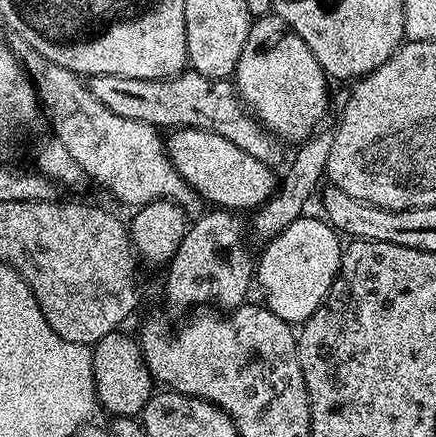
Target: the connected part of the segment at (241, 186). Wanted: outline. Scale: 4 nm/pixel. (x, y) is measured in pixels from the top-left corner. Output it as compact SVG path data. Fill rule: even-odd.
M206 130L172 131L167 138L167 153L171 164L183 176L198 198L214 207L234 212L256 211L257 207L269 201L279 186L279 178L263 160L255 160L255 156L247 156L243 148L231 144L231 140L223 140L223 136L215 136Z

